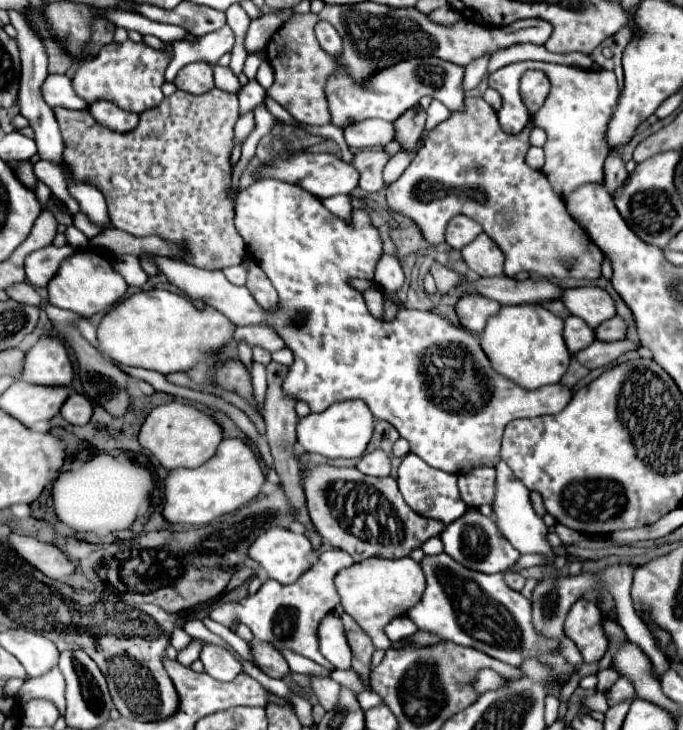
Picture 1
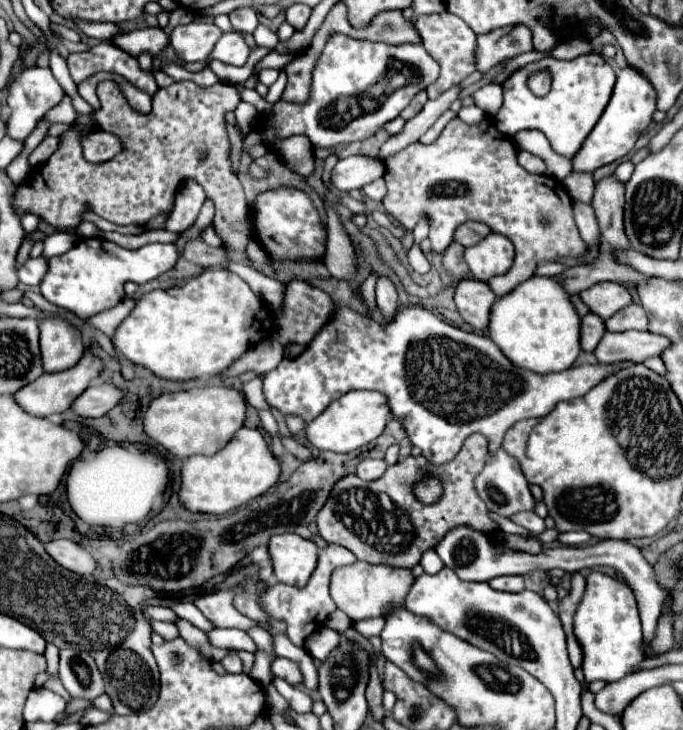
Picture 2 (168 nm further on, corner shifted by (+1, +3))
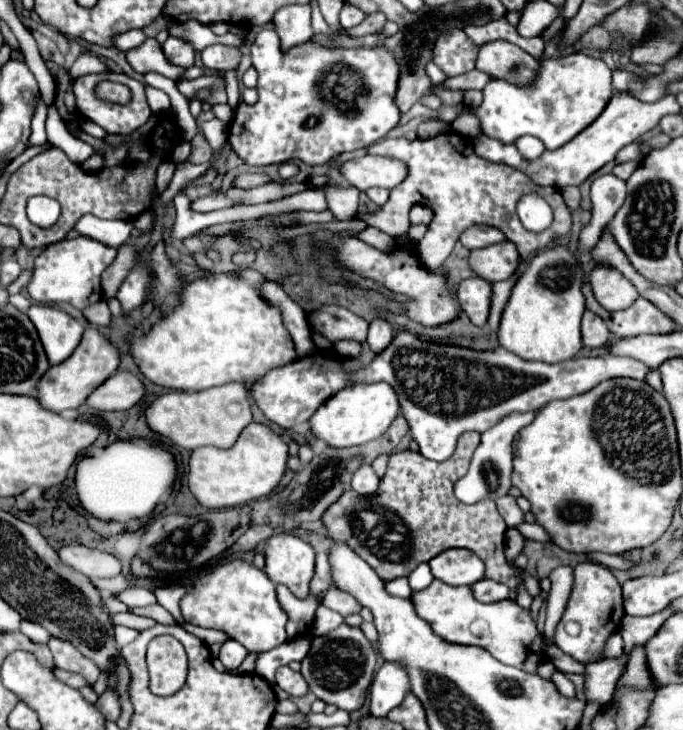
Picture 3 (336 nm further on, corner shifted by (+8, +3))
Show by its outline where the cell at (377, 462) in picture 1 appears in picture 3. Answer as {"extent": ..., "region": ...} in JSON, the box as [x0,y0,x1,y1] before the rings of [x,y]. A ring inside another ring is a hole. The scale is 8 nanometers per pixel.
{"extent":[351,466,379,496],"region":[[[361,466],[361,468],[355,472],[351,486],[353,486],[353,490],[355,490],[357,494],[361,494],[361,496],[371,496],[371,494],[375,494],[377,488],[379,488],[379,478],[377,478],[377,474],[373,472],[371,466]]]}

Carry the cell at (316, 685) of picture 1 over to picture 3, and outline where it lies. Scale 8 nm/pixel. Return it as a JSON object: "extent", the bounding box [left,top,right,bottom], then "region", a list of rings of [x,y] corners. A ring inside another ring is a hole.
{"extent":[179,558,287,652],"region":[[[243,558],[217,564],[197,576],[191,582],[191,590],[181,598],[179,606],[185,622],[201,628],[221,630],[231,640],[241,642],[249,652],[267,652],[287,640],[287,614],[277,602],[275,584],[263,570],[255,568]]]}

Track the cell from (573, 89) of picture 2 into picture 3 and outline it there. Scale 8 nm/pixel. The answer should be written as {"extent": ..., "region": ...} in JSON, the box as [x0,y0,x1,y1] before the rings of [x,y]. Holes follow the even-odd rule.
{"extent":[463,52,613,150],"region":[[[573,52],[569,56],[543,60],[537,84],[533,84],[529,92],[521,92],[521,88],[513,88],[513,84],[501,84],[501,80],[491,80],[483,88],[483,102],[479,106],[465,106],[463,112],[479,118],[483,134],[503,140],[505,144],[531,134],[539,138],[547,150],[557,150],[597,120],[613,92],[609,66],[583,52]]]}

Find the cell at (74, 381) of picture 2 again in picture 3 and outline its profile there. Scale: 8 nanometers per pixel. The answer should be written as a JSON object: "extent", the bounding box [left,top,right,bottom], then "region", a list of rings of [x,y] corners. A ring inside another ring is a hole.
{"extent":[37,326,119,412],"region":[[[89,326],[83,334],[79,348],[65,362],[51,366],[49,372],[45,372],[45,376],[41,378],[39,390],[37,390],[39,392],[37,398],[43,404],[43,408],[53,410],[53,412],[63,412],[67,408],[79,408],[89,398],[89,394],[117,370],[117,366],[119,366],[119,348],[111,342],[109,336]]]}

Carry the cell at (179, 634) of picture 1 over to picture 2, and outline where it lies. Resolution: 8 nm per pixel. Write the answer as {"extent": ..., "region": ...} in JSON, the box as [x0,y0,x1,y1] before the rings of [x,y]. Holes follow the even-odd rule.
{"extent":[152,622,180,640],"region":[[[152,622],[152,628],[154,628],[154,632],[158,632],[164,640],[172,640],[174,636],[178,638],[180,634],[178,634],[178,628],[174,626],[174,624],[170,624],[170,622]]]}

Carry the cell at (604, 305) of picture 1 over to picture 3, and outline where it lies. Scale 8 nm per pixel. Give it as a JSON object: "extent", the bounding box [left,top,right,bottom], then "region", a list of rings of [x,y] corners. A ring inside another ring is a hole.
{"extent":[589,264,639,312],"region":[[[599,264],[591,272],[589,280],[593,286],[595,298],[609,312],[625,310],[639,298],[639,292],[633,286],[633,282],[629,282],[617,268],[609,264]]]}

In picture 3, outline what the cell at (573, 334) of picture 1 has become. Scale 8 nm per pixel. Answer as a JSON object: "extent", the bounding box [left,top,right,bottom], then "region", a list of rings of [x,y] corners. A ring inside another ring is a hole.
{"extent":[581,310,611,348],"region":[[[589,310],[583,314],[581,332],[583,332],[583,344],[587,348],[601,348],[607,344],[609,336],[611,336],[607,324],[597,314],[593,314]]]}

